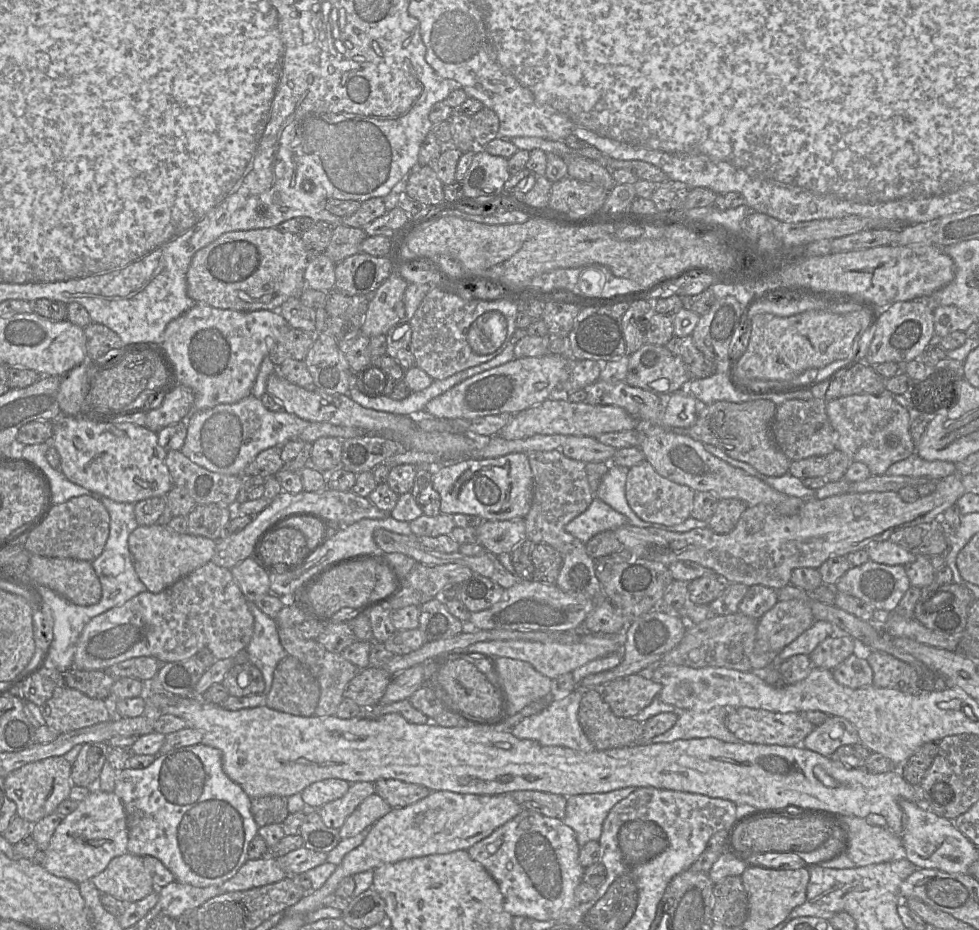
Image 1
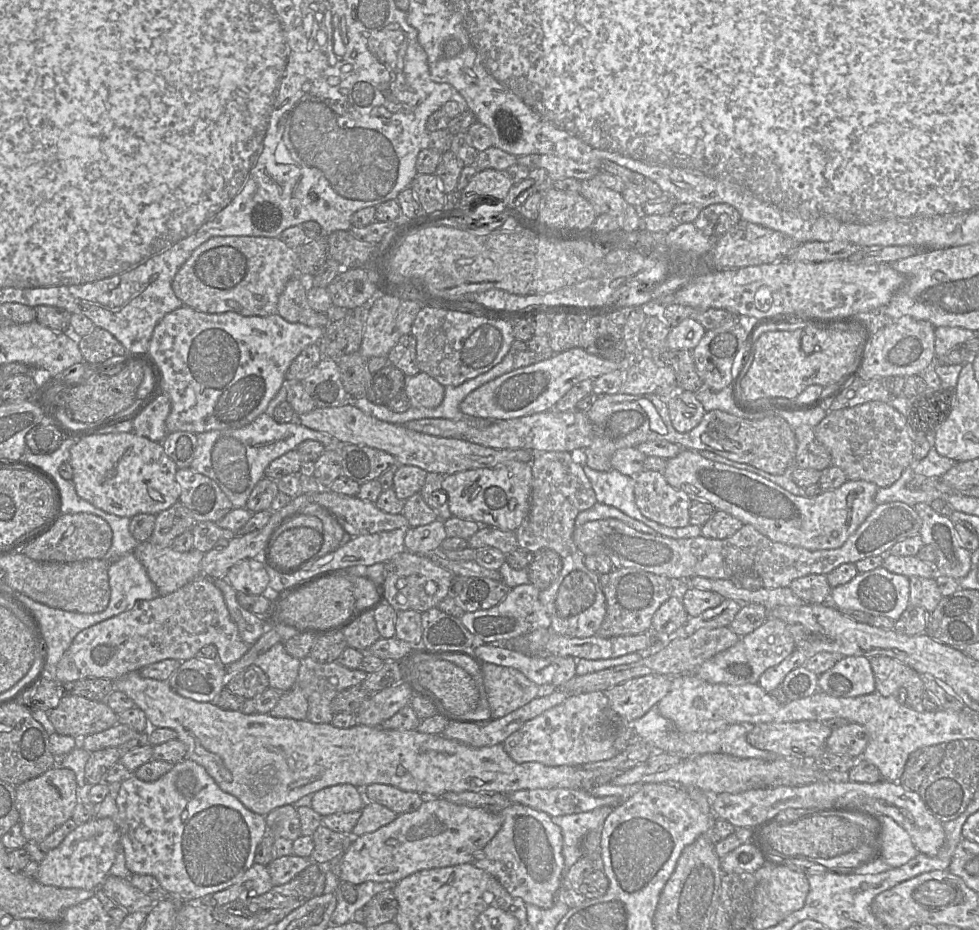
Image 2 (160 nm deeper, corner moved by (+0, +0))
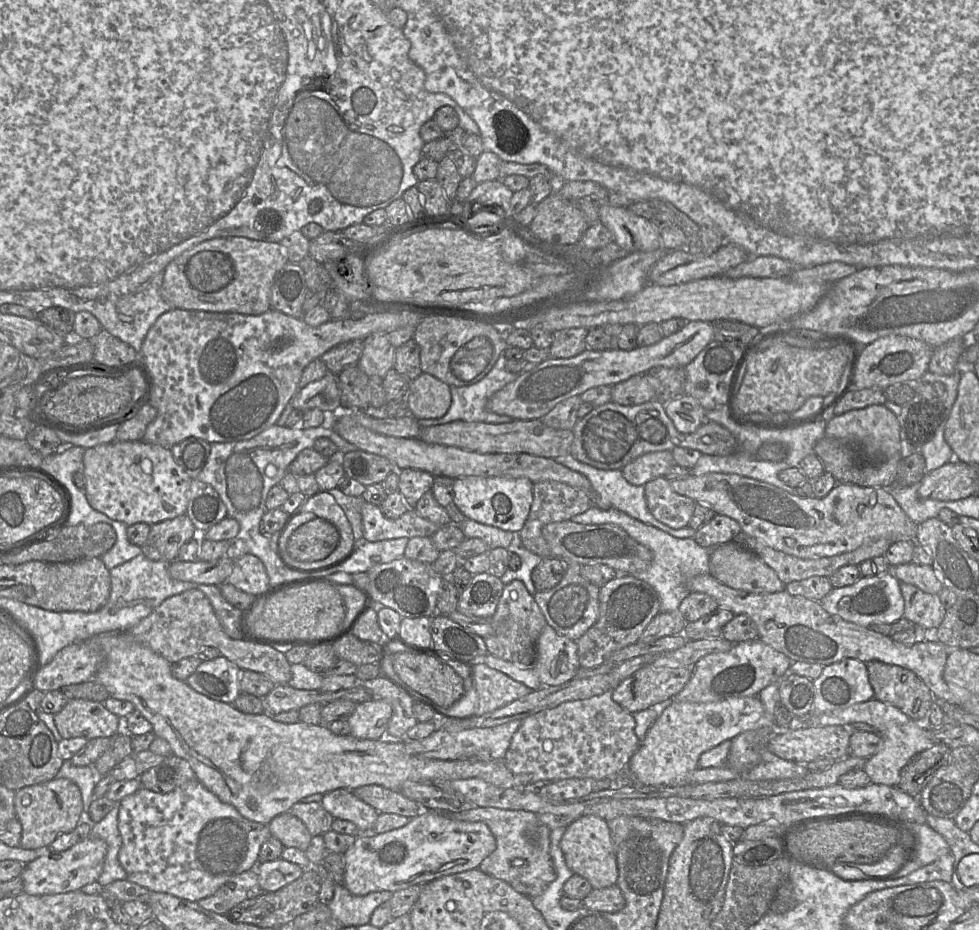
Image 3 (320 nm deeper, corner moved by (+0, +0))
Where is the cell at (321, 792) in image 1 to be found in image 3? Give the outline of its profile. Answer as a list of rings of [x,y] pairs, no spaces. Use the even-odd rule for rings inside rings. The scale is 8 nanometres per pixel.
[[[343,788],[324,794],[320,804],[335,819],[353,822],[359,833],[371,830],[379,815],[373,807],[357,798],[352,790]]]

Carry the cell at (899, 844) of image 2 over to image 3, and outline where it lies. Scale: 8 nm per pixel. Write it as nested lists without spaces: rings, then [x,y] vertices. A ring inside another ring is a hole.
[[[901,823],[903,827],[907,827],[914,832],[918,845],[915,852],[906,861],[906,868],[902,872],[891,876],[891,879],[906,876],[950,852],[949,845],[944,837],[933,830],[927,823]]]

